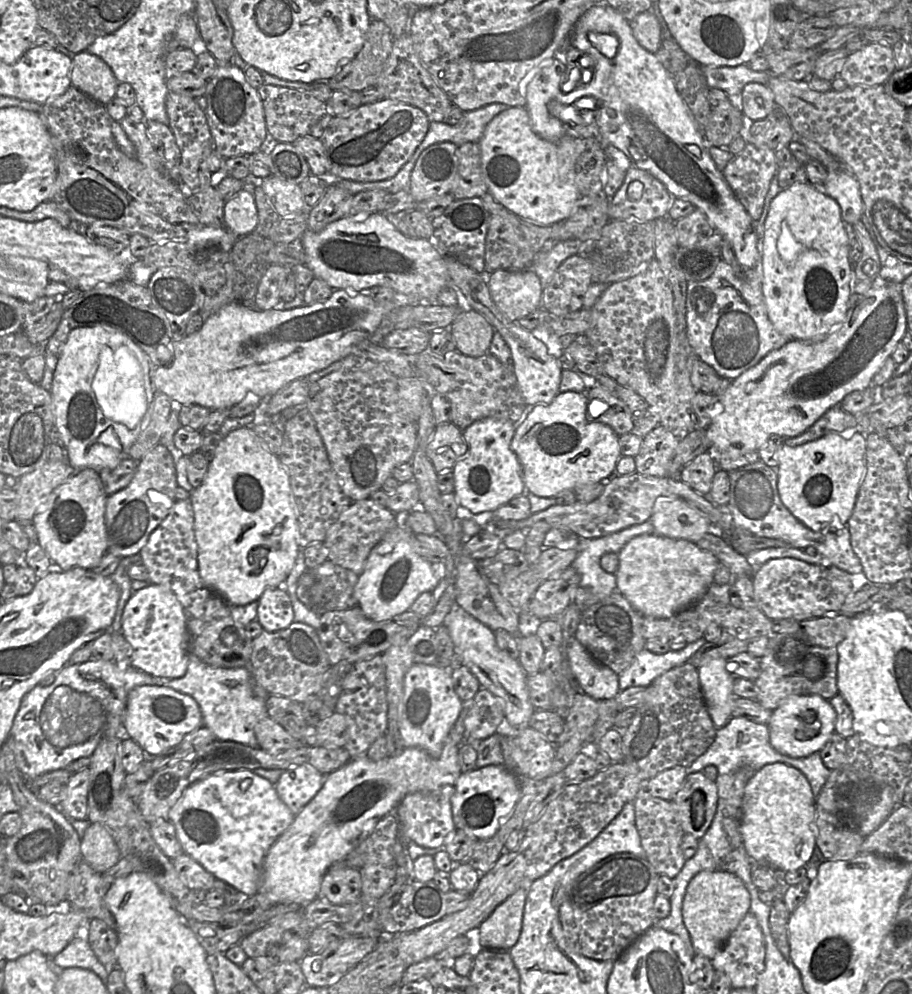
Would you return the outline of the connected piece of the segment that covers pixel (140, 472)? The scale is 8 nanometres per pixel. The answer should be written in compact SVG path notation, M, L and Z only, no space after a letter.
M158 444L138 461L131 482L125 488L107 497L105 509L107 552L119 558L139 554L150 534L171 511L176 501L177 487L173 455L167 447Z

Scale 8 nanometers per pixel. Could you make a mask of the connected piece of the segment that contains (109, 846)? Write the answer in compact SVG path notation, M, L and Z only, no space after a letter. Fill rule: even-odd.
M91 823L81 838L82 859L96 872L105 873L121 858L113 837L99 823Z

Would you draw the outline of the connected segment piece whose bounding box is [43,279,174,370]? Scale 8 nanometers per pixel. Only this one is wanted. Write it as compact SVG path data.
M123 279L111 284L99 284L91 290L84 291L80 298L64 311L56 332L44 344L44 353L47 351L59 355L73 329L92 326L109 326L127 335L148 355L152 370L164 366L157 358L158 347L170 347L174 340L169 321L153 302L148 287L135 284L130 279Z

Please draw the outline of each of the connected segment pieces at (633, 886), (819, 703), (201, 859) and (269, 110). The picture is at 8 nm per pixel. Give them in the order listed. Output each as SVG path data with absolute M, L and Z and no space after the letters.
M632 853L609 856L580 875L559 908L569 947L597 961L616 961L644 932L655 925L653 905L659 874L646 858Z
M791 695L773 710L767 724L771 746L781 754L801 758L820 752L835 732L836 711L819 695Z
M250 770L225 771L210 775L185 789L169 811L184 853L191 856L215 878L246 896L258 893L263 862L270 847L292 824L295 815L280 799L275 786Z
M264 84L258 88L258 92L264 107L268 133L277 142L293 143L306 135L319 139L333 118L327 104L308 91Z

